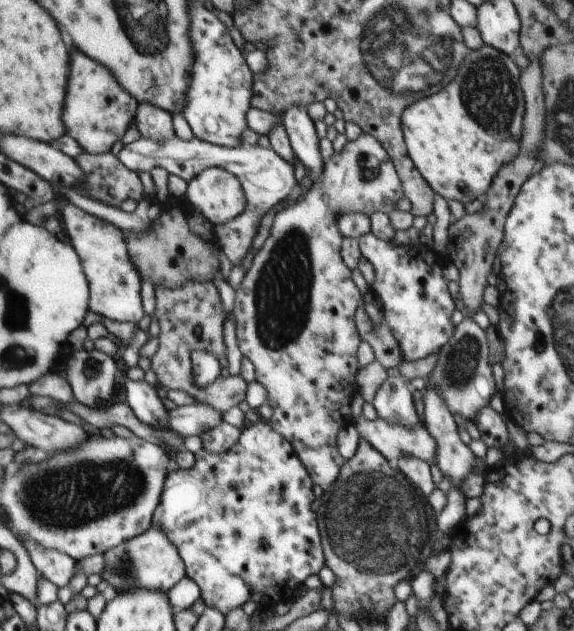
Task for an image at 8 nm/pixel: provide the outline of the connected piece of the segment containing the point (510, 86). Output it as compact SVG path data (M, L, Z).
M487 44L483 45L480 49L468 53L463 59L463 64L460 64L459 74L457 78L447 86L447 90L443 90L439 96L429 95L428 97L415 99L412 105L409 105L403 112L400 118L402 124L401 130L404 134L405 144L407 145L408 156L414 162L414 165L419 172L423 175L423 178L431 185L431 188L437 194L440 194L448 200L459 200L463 204L472 203L479 197L484 197L486 192L490 189L493 179L500 172L504 165L511 164L521 154L521 142L523 142L523 130L524 130L524 114L526 104L524 101L524 92L520 85L520 74L522 71L515 61L513 61L508 54L499 52L496 48Z

